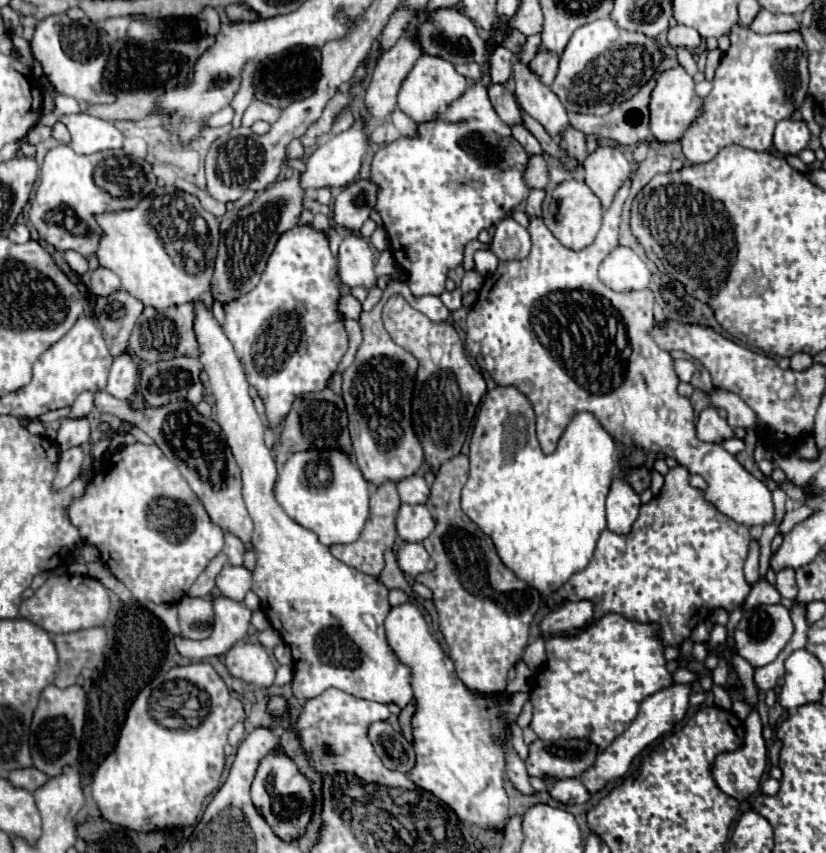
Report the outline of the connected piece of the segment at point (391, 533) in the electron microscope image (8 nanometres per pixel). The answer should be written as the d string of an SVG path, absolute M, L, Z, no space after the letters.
M394 481L382 483L370 497L370 517L368 517L358 541L354 541L350 545L332 545L330 553L350 567L354 567L366 575L378 577L380 571L384 569L384 551L394 547L394 539L396 539L394 519L398 515L398 509L400 509L400 499L398 499L398 491L396 491L396 483Z

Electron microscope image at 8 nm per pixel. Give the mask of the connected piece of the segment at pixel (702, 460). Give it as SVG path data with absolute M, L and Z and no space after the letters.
M628 181L616 195L614 205L604 213L604 225L596 243L580 251L564 247L542 219L530 219L528 233L532 237L532 251L520 261L502 261L496 273L484 279L478 301L472 305L466 319L466 347L480 369L488 371L498 385L514 385L530 399L538 419L538 441L546 453L556 449L556 441L576 411L592 411L614 441L624 443L626 447L638 445L644 451L658 451L666 457L674 457L692 475L698 473L706 479L706 499L714 503L718 511L746 527L764 527L772 523L776 515L772 491L766 483L750 475L734 455L722 449L722 445L704 443L696 437L694 409L690 401L676 391L678 377L672 367L672 357L668 351L662 351L650 335L654 327L654 293L650 289L614 293L596 275L600 261L616 247L620 209L626 195Z

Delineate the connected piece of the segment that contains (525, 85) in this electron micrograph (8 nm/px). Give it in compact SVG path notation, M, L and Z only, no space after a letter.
M514 61L512 73L514 73L514 93L520 107L530 117L540 121L550 133L550 137L560 137L564 127L568 125L568 115L556 93L552 93L552 89L544 85L540 77L536 77L536 73L532 73L528 63Z

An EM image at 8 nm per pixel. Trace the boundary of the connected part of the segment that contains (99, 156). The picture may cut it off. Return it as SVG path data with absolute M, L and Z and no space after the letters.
M60 143L46 153L40 187L30 207L30 223L36 227L40 237L56 249L74 249L84 257L92 257L98 247L98 239L102 237L102 229L94 221L94 215L132 209L144 195L154 191L154 187L156 177L152 173L152 165L144 159L126 155L122 149L78 155L70 145Z

